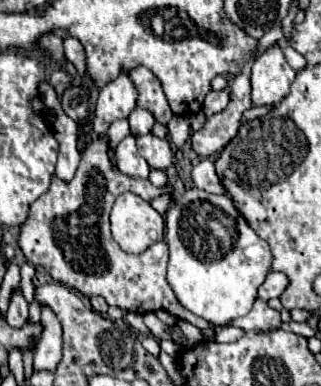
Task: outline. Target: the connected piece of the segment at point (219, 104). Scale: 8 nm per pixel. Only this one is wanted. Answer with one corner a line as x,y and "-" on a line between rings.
230,85
222,91
210,91
204,99
204,113
206,117
222,111
226,105
228,105
228,99
230,99

